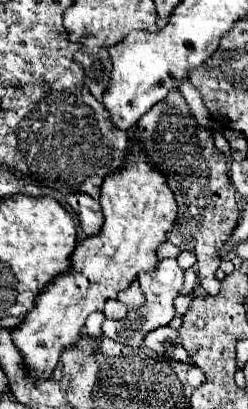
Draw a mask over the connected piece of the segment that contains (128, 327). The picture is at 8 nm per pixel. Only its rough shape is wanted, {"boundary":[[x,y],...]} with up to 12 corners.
{"boundary":[[164,258],[140,274],[146,306],[126,322],[104,320],[102,332],[138,346],[176,316],[184,270]]}

